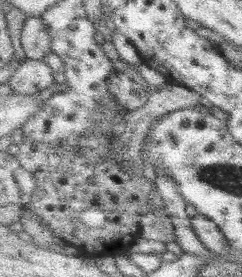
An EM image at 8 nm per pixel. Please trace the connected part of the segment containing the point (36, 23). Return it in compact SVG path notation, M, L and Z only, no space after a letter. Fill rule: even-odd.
M27 16L23 24L23 30L21 33L21 44L24 48L25 56L27 59L43 60L53 52L52 50L52 37L48 34L48 25L46 21L38 16Z

